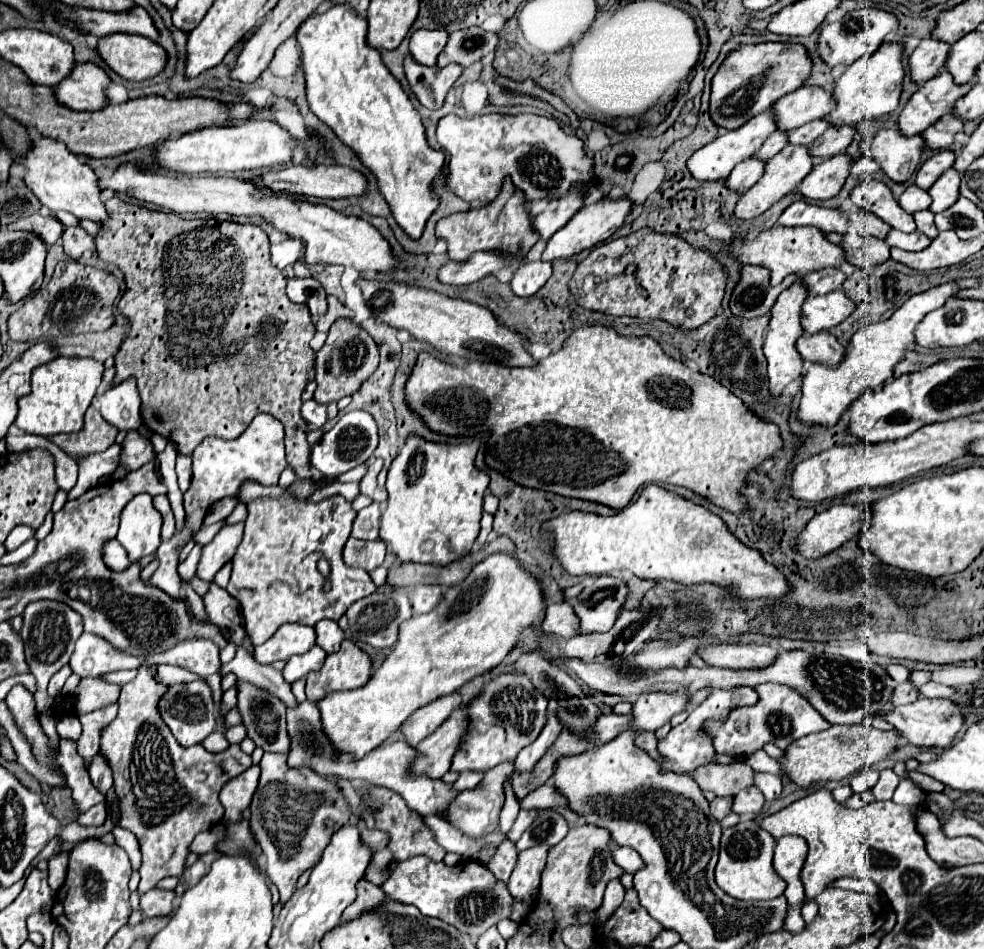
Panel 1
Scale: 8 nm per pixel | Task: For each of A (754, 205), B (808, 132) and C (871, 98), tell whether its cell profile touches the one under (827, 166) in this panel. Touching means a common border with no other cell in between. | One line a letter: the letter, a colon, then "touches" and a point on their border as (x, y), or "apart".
A: touches (805, 176)
B: apart
C: apart

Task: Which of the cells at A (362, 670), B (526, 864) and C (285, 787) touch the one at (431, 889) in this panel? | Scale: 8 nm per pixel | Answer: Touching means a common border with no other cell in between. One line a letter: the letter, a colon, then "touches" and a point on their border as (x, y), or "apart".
A: apart
B: touches (510, 891)
C: apart

